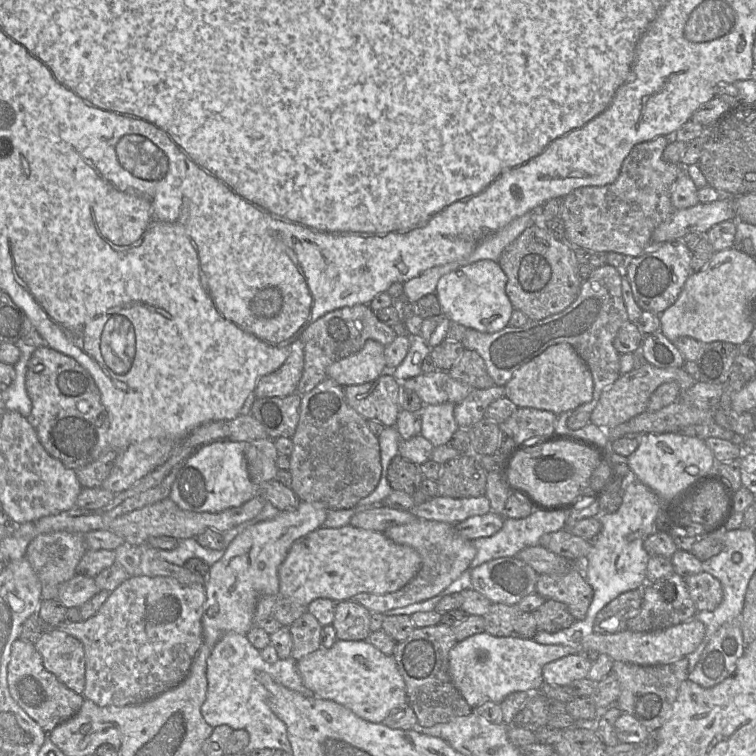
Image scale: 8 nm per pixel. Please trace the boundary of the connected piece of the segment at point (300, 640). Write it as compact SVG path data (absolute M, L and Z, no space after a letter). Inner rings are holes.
M307 611L289 626L293 647L291 658L296 662L318 650L322 626Z

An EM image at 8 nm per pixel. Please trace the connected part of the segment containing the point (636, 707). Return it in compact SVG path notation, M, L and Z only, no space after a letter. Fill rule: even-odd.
M688 658L667 664L642 666L614 661L612 672L618 679L620 695L616 706L622 713L637 719L650 732L655 733L669 718L681 684L688 679Z

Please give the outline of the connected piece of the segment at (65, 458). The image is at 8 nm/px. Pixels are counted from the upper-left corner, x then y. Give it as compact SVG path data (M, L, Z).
M48 346L37 348L27 364L25 386L32 402L32 411L27 419L45 451L66 468L72 470L82 468L110 449L107 440L109 416L101 401L100 390L91 374L74 358Z

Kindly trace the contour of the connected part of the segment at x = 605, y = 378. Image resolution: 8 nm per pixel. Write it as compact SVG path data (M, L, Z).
M608 264L593 269L589 278L581 283L577 298L570 306L560 313L542 320L529 319L527 323L521 327L507 326L495 333L482 333L474 329L467 329L461 342L465 349L474 350L482 357L490 377L497 386L504 386L516 370L541 354L548 347L558 343L570 344L587 364L592 374L594 384L592 400L574 409L567 420L568 428L578 430L590 422L591 413L594 410L602 391L614 383L621 375L620 354L613 345L618 329L628 321L621 290L621 270L623 269L614 268Z

